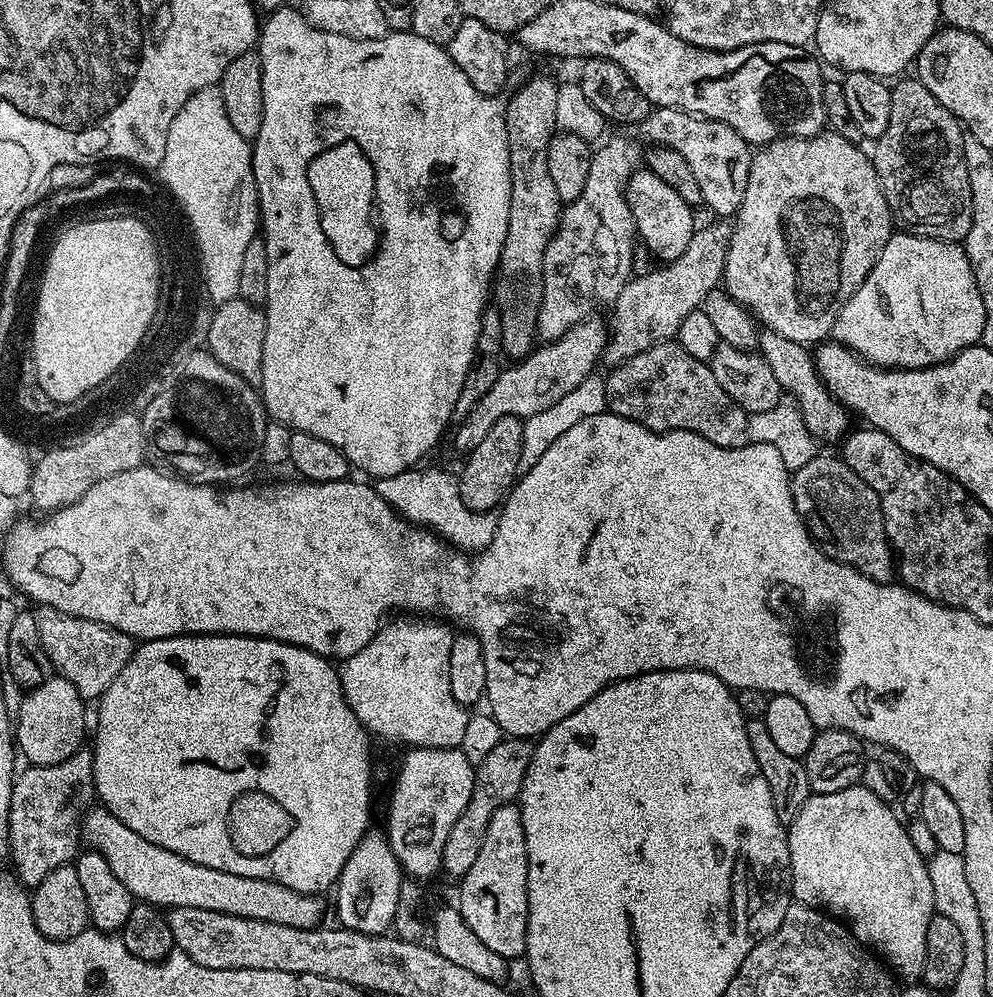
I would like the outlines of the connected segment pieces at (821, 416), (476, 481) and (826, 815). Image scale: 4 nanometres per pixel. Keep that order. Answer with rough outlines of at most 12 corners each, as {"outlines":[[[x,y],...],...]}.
{"outlines":[[[760,333],[758,352],[813,436],[839,441],[850,413],[816,372],[813,353]],[[503,416],[458,472],[470,510],[503,505],[521,471],[524,420]],[[863,786],[787,825],[792,894],[921,975],[934,886]]]}

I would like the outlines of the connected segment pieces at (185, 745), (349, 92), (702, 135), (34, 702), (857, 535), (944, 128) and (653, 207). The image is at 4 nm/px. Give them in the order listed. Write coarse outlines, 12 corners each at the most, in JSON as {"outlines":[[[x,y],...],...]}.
{"outlines":[[[143,641],[99,803],[198,866],[333,887],[372,820],[337,665]],[[258,32],[264,409],[368,478],[456,416],[504,104]],[[653,107],[638,132],[686,160],[703,207],[735,217],[754,155],[726,122]],[[54,674],[25,691],[14,744],[32,766],[81,751],[86,701]],[[839,455],[791,473],[825,556],[894,576],[878,494]],[[922,82],[891,85],[870,159],[893,217],[963,241],[959,120]],[[651,170],[624,189],[637,237],[657,261],[686,250],[694,210]]]}

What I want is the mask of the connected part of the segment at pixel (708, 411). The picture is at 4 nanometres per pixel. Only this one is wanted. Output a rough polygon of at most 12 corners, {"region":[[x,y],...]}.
{"region":[[675,342],[604,376],[607,411],[652,432],[749,443],[745,412]]}

